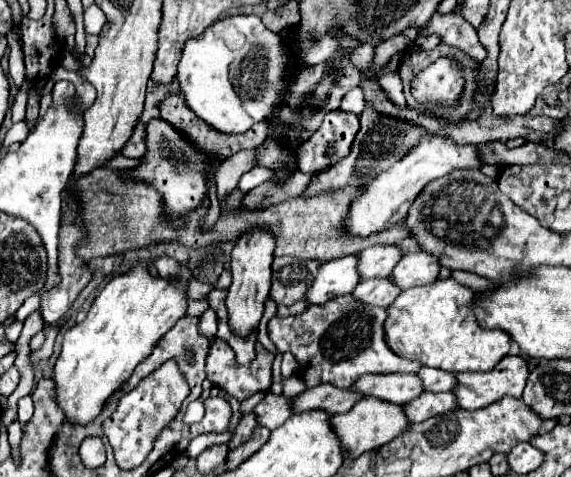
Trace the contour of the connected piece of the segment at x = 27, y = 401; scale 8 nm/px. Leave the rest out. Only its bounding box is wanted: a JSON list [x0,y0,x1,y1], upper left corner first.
[18,396,32,426]

